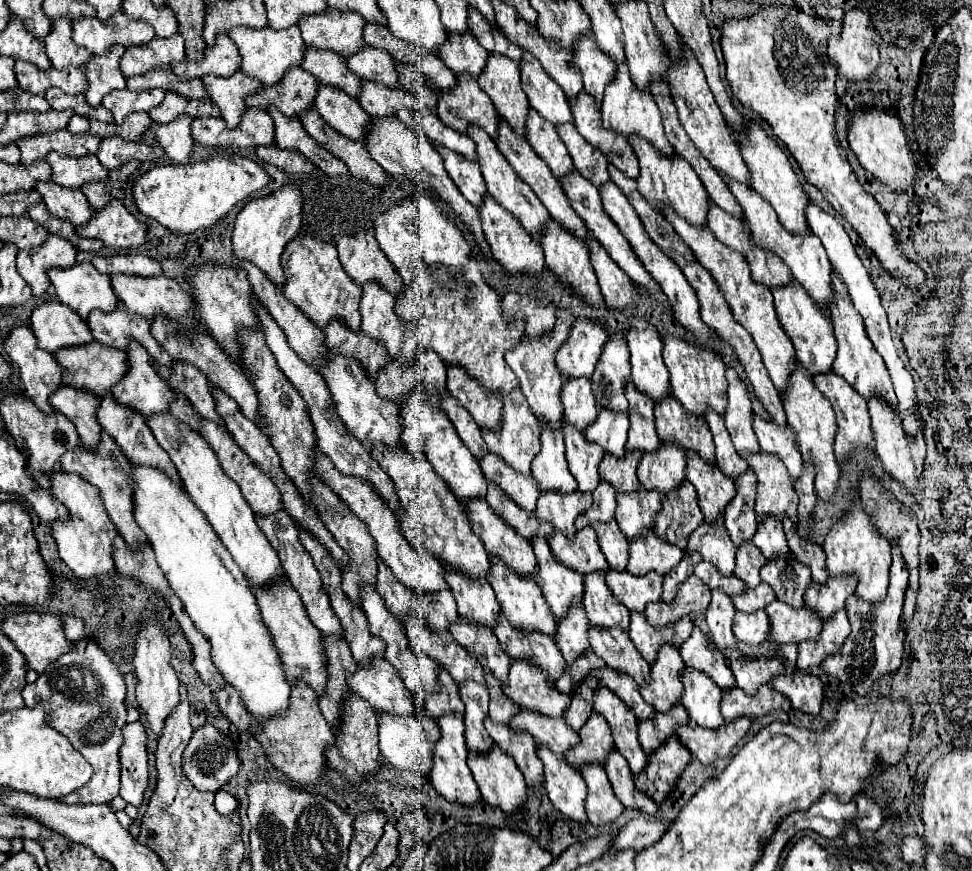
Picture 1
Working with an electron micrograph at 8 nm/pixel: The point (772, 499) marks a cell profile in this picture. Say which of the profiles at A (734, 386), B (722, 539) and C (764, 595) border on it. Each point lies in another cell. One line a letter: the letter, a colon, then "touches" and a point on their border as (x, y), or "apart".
A: touches (750, 451)
B: apart
C: apart

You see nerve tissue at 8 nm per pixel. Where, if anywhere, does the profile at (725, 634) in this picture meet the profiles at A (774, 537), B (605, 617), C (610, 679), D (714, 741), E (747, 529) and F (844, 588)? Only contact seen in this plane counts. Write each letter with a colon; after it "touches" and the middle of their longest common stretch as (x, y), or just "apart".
A: apart
B: apart
C: apart
D: apart
E: apart
F: apart

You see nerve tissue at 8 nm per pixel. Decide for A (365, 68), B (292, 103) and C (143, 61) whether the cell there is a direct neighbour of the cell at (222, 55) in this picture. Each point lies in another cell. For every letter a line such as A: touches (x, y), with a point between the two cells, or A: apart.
A: apart
B: apart
C: touches (177, 61)

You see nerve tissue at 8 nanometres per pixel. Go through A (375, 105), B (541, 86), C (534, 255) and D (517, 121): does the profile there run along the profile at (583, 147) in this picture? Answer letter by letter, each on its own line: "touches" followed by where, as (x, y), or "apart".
A: apart
B: touches (563, 123)
C: apart
D: apart

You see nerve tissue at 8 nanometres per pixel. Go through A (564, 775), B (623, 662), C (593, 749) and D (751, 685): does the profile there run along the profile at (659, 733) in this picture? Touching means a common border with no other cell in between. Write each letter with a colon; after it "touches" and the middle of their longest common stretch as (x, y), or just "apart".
A: apart
B: apart
C: apart
D: apart

